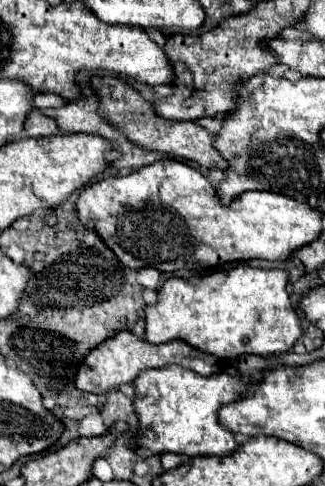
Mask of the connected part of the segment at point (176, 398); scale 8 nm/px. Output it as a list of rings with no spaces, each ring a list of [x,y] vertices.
[[[178,365],[146,369],[134,379],[134,411],[140,421],[136,435],[136,453],[140,457],[150,457],[160,453],[178,453],[178,455],[230,455],[238,447],[234,435],[222,425],[218,425],[218,409],[230,401],[236,401],[246,393],[254,379],[242,381],[228,373],[216,373],[202,377],[190,369],[178,369]]]

